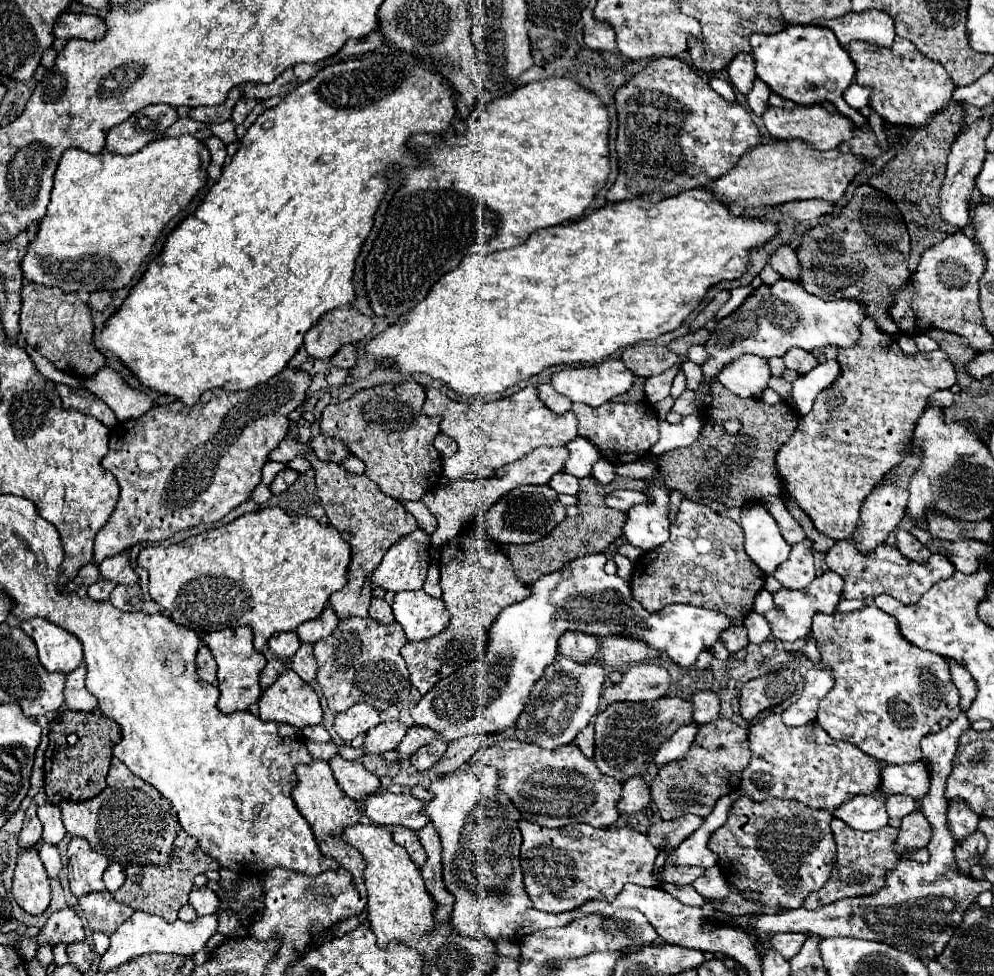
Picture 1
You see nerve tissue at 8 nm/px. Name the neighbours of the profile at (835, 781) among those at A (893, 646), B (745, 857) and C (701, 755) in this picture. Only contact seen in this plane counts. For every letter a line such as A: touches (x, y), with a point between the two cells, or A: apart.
A: touches (848, 742)
B: touches (788, 799)
C: touches (749, 760)

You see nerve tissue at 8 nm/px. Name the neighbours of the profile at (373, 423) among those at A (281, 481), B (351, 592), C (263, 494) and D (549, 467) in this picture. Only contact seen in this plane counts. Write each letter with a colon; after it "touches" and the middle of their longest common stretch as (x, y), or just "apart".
A: apart
B: touches (381, 490)
C: apart
D: touches (427, 492)

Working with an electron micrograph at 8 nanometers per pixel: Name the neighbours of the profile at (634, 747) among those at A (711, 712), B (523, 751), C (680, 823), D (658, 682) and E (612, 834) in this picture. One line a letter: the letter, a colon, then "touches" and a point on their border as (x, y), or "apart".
A: touches (691, 709)
B: touches (604, 773)
C: apart
D: touches (634, 701)
E: apart

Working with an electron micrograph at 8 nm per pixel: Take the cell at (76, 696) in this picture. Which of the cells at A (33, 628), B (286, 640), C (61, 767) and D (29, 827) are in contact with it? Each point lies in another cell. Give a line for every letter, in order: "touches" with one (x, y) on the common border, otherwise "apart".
A: touches (74, 669)
B: apart
C: touches (79, 710)
D: apart

